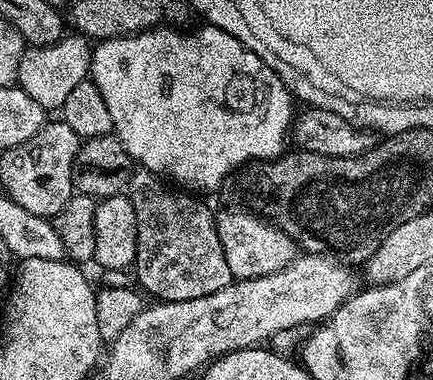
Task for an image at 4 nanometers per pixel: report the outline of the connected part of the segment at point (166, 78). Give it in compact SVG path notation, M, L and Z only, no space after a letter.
M203 23L200 26L200 29L195 29L192 33L179 33L183 31L175 27L156 27L129 37L111 37L107 41L99 41L91 54L89 74L90 80L95 82L97 91L101 91L106 105L109 106L109 115L113 118L114 136L119 138L119 142L125 147L132 162L136 166L158 174L159 177L176 186L186 187L191 191L215 189L227 176L228 180L236 170L252 161L282 157L285 152L283 144L289 141L289 134L293 129L293 118L297 113L296 102L293 100L291 90L256 53L246 49L237 38L221 31L215 25Z

